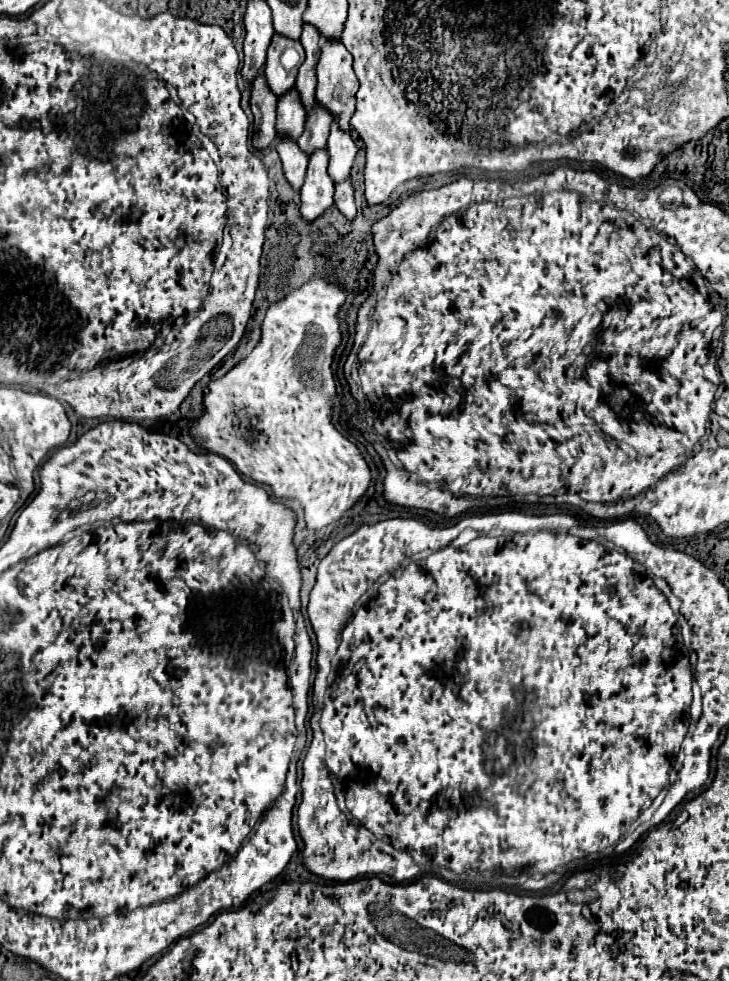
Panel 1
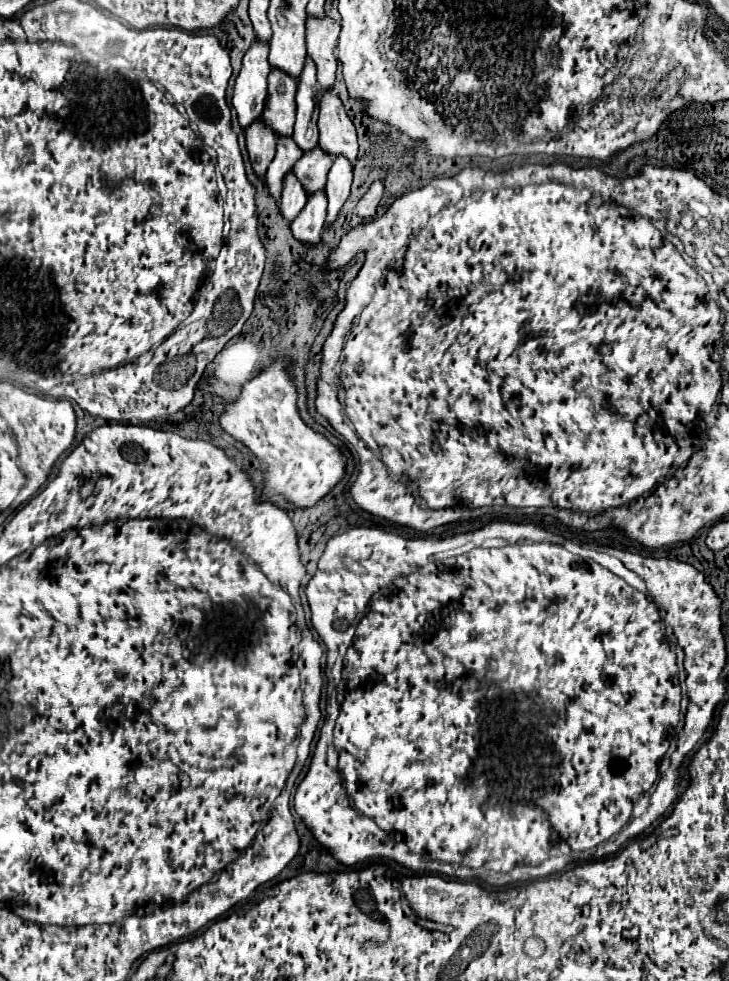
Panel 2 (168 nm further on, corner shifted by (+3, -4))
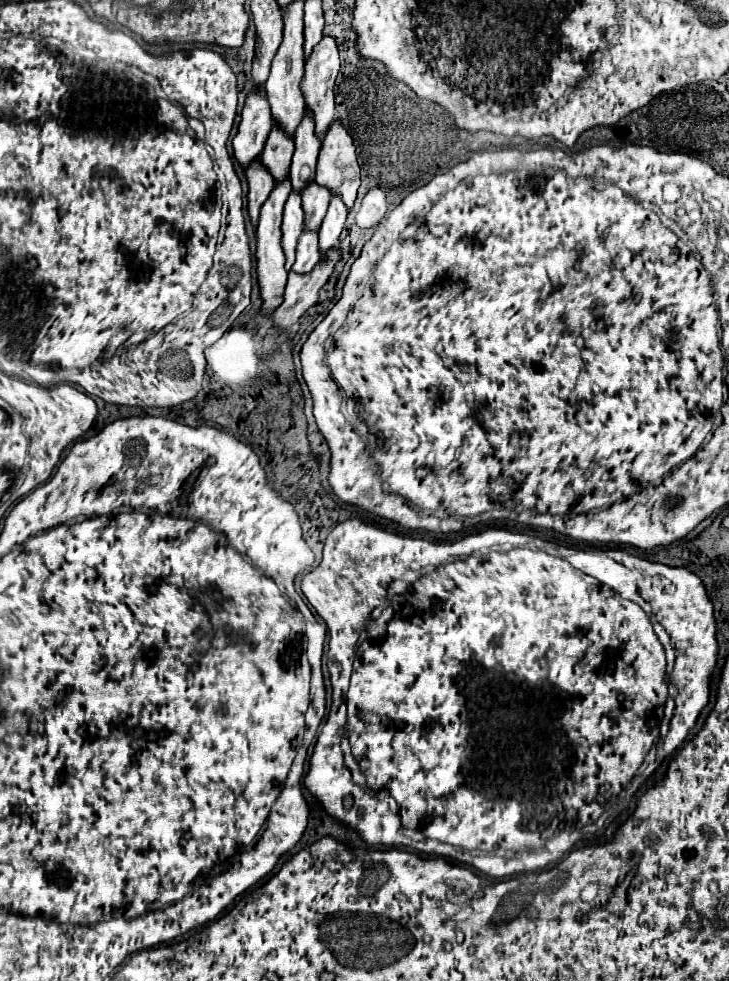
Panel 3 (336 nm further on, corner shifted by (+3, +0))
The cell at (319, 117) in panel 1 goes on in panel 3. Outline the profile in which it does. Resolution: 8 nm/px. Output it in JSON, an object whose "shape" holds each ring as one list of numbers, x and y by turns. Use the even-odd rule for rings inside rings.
{"shape":[[313,182,303,190,301,198,303,198,303,210,305,210,303,230,319,230,331,200,331,192]]}

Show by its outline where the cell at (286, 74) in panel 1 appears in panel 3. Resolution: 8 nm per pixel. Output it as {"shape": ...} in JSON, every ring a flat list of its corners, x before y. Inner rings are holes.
{"shape":[[275,126,261,154,261,164,267,168,267,172,273,176,275,182,287,180,291,166,291,152,293,152,293,140]]}

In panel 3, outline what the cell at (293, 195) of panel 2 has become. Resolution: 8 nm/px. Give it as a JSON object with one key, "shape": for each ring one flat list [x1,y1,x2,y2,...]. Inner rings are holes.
{"shape":[[291,192,287,198,285,210,283,210,283,224,281,224,281,246,285,252,285,268,291,270,295,262,295,250,297,250,297,240,303,232,303,208,301,208,301,196]]}

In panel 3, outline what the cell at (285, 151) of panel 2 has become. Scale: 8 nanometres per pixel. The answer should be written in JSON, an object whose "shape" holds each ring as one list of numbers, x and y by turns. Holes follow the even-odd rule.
{"shape":[[285,180,281,184,275,184,273,192,269,194,267,202,261,206,261,216,259,216,259,226,257,226,257,252,255,252,255,260,257,260,257,284,259,284,259,292,261,292,261,314,267,316,271,314,281,302,283,302,283,288,287,284,287,270,285,270,285,254,281,248,281,214,283,214,283,206,285,200,291,192,291,182]]}

